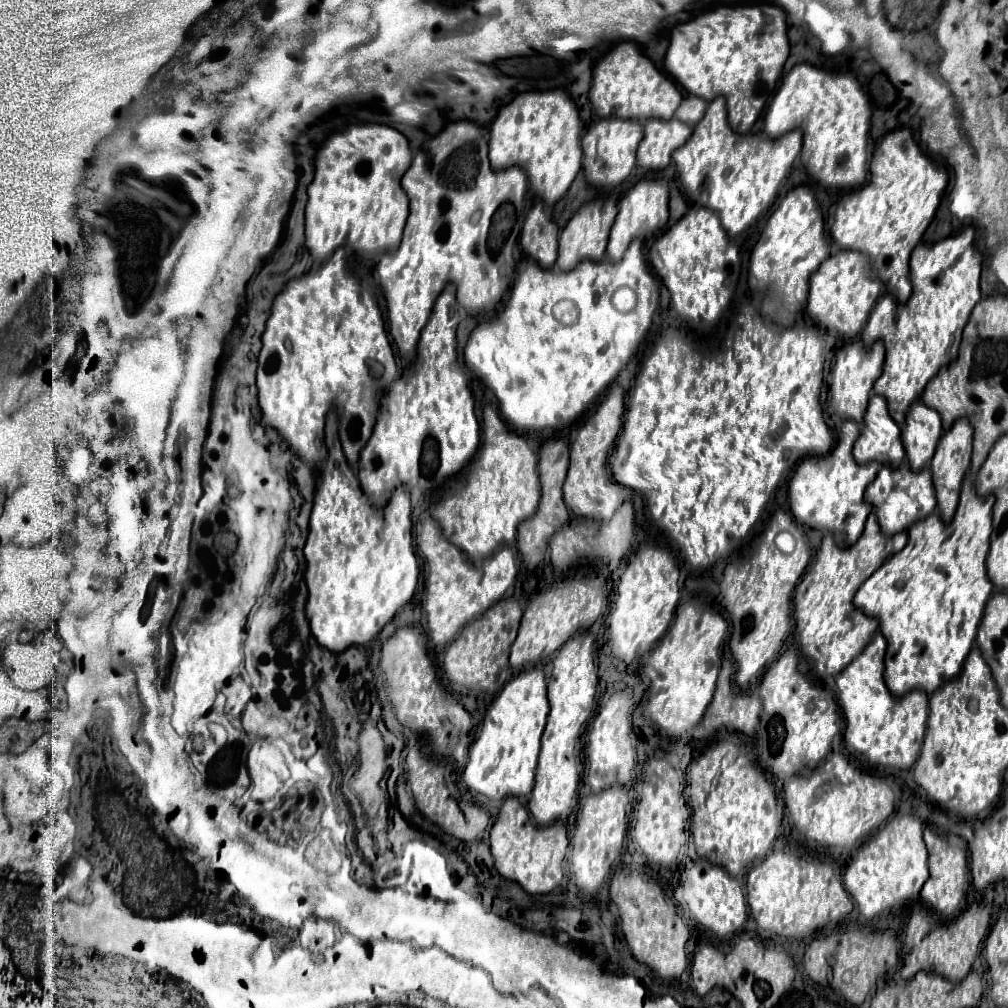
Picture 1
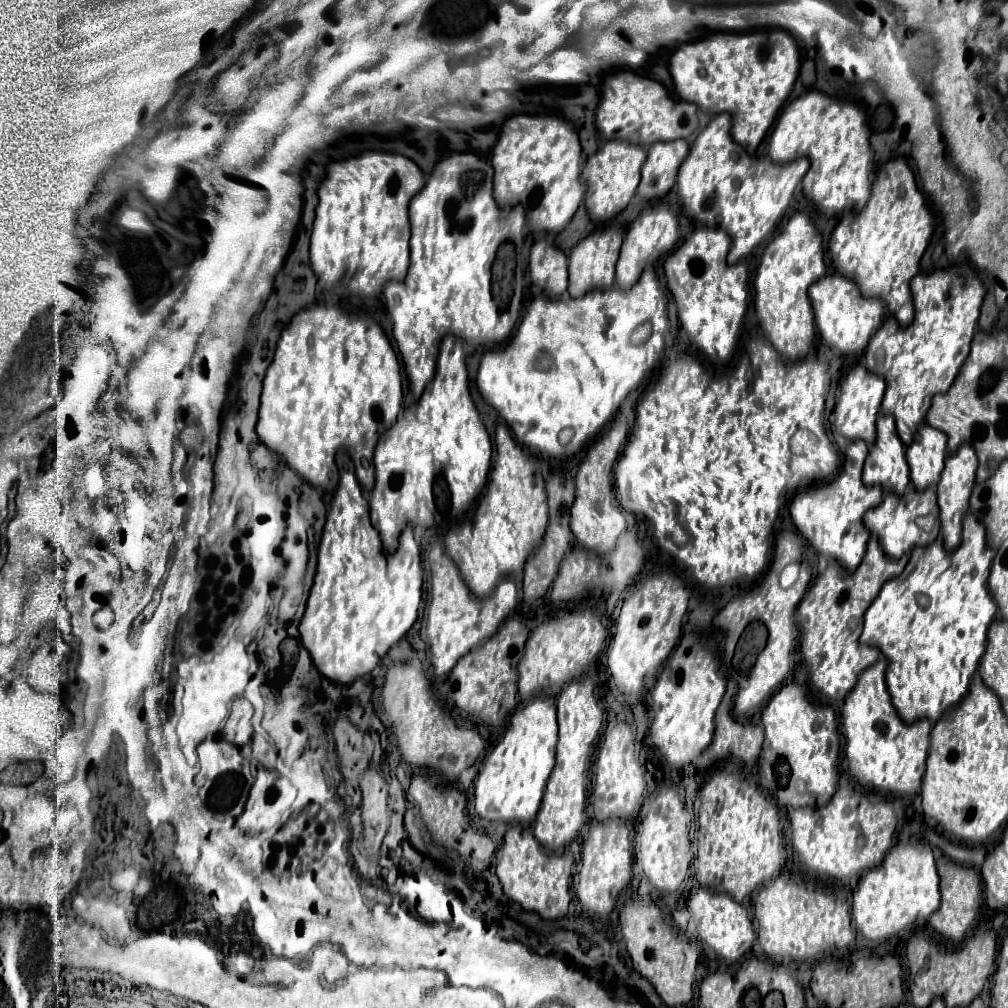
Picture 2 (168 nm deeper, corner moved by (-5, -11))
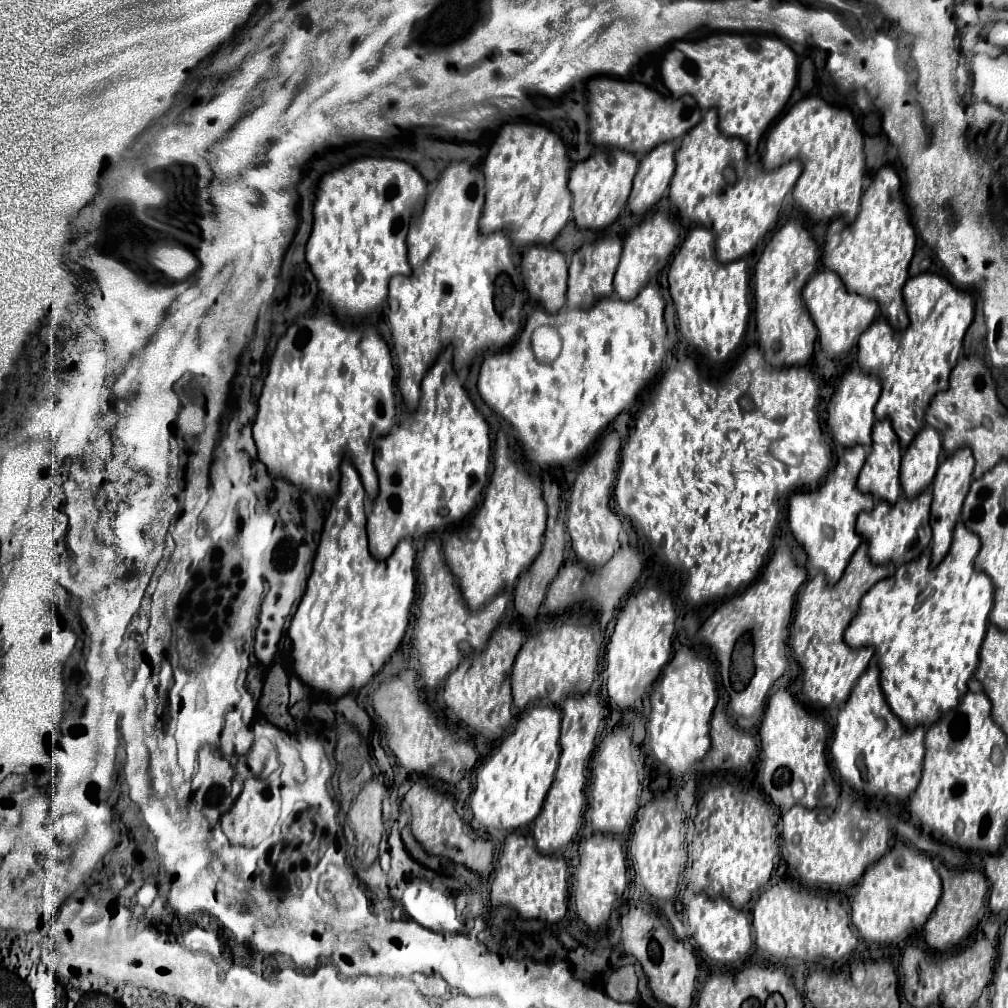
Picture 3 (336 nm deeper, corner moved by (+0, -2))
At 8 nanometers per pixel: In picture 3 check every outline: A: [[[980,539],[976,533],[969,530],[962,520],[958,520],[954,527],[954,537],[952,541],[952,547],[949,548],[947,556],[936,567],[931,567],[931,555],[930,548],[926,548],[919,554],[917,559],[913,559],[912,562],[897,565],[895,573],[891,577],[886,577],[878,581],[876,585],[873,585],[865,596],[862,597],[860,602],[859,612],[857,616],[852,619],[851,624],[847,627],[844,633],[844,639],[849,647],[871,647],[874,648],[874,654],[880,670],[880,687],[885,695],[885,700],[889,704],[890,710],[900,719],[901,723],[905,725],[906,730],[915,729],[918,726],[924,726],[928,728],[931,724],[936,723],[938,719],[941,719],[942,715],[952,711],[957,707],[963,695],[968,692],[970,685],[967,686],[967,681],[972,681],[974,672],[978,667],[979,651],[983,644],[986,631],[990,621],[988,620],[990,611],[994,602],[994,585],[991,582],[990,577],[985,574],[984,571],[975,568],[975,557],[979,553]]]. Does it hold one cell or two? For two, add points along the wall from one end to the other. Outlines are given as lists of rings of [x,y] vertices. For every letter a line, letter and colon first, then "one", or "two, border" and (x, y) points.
A: one

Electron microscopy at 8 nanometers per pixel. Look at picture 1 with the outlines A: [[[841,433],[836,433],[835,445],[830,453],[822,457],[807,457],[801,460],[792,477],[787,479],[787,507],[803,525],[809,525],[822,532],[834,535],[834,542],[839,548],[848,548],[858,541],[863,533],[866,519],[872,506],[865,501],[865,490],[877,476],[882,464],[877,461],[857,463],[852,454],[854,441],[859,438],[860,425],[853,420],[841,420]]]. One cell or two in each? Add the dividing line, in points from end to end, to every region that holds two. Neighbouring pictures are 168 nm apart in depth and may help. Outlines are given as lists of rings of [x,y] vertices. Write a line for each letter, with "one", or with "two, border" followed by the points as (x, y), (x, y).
A: one

